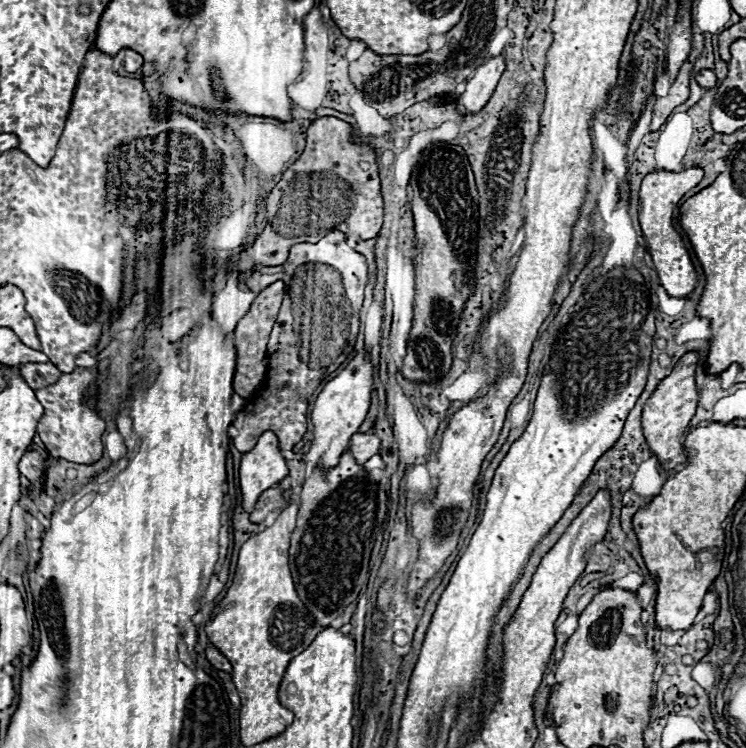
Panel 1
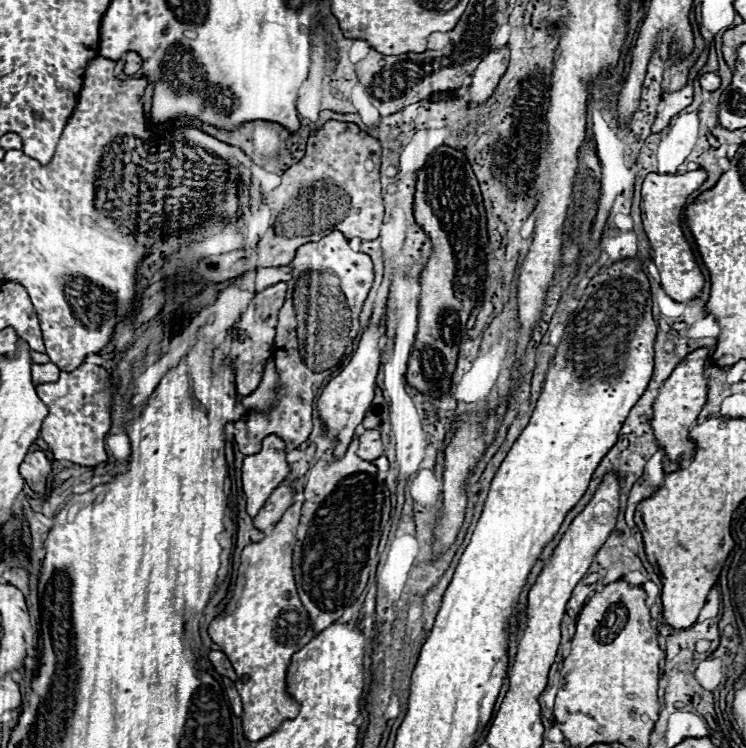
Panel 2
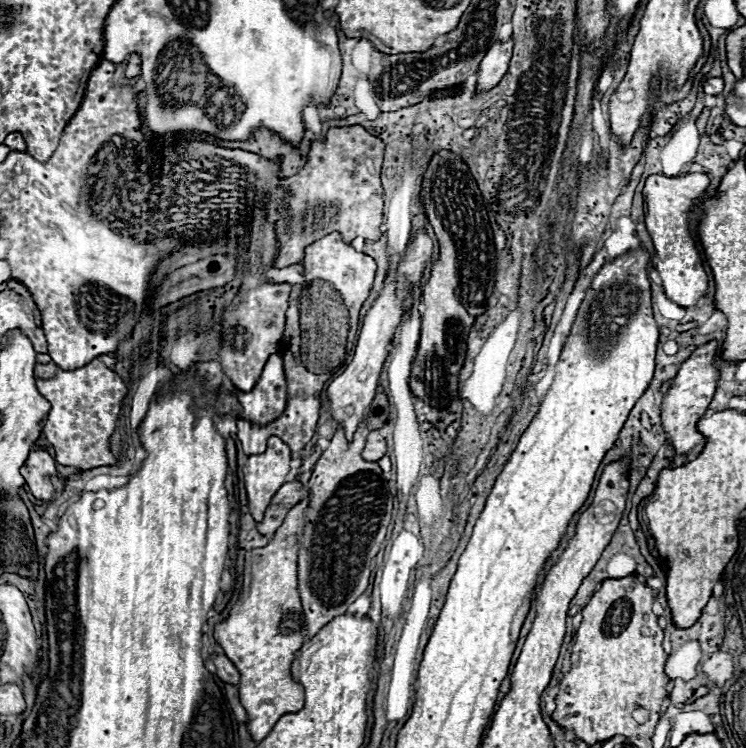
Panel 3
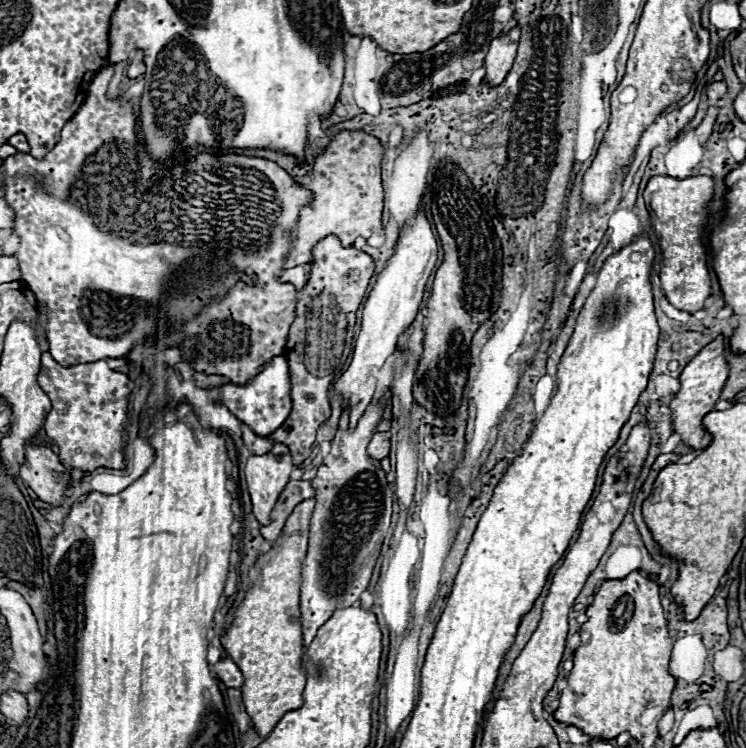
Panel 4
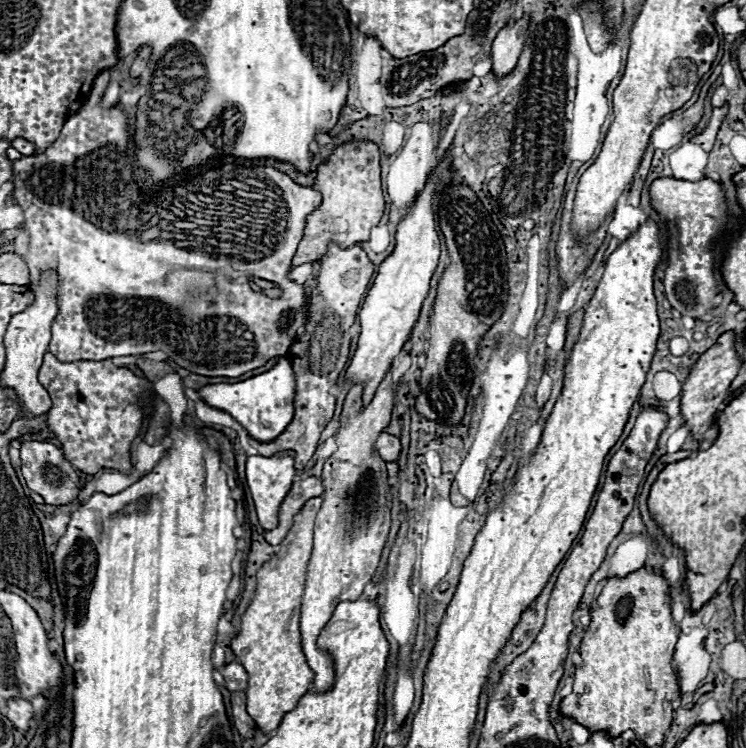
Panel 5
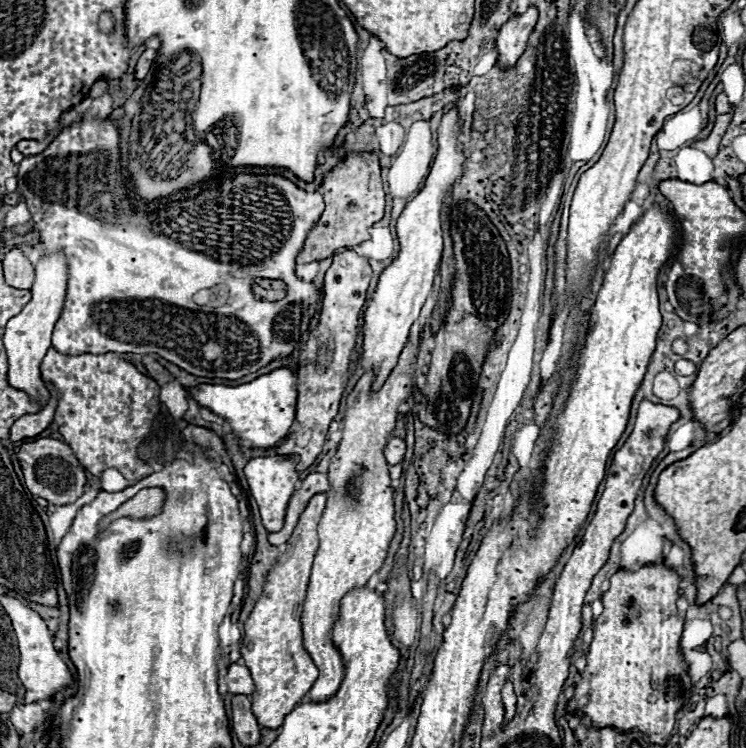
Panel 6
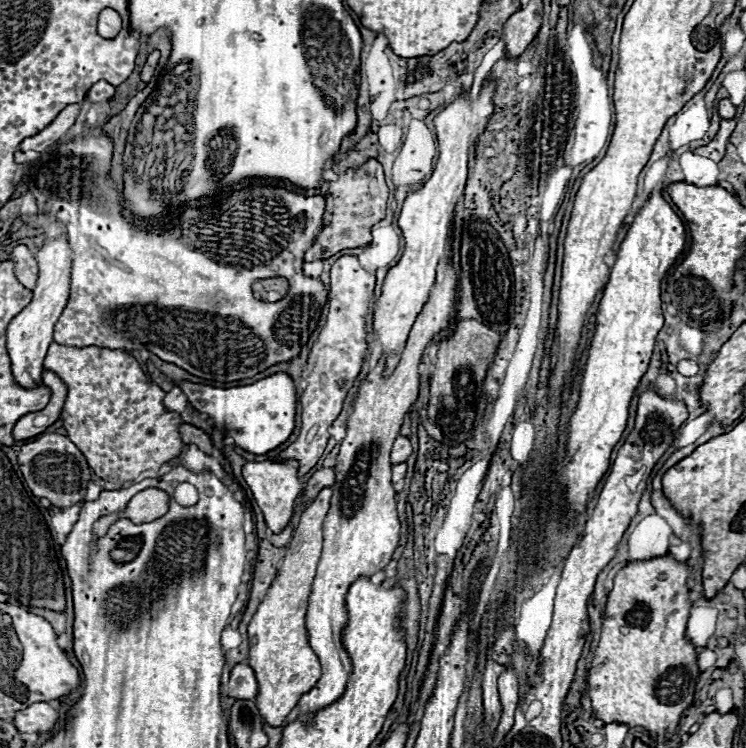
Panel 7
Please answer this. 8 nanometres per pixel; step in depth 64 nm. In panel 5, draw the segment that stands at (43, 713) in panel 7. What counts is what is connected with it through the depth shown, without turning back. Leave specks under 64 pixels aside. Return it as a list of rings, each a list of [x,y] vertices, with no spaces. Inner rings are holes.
[[[14,698],[14,700],[8,702],[6,716],[12,720],[12,724],[14,724],[18,730],[26,732],[26,730],[30,728],[30,720],[34,718],[34,708],[32,708],[32,704],[30,704],[28,700],[18,700],[18,698]]]

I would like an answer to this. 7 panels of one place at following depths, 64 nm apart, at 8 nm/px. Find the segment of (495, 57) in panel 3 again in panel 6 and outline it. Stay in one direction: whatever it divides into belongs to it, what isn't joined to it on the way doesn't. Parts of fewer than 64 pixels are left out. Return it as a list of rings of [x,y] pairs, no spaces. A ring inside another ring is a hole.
[[[530,6],[524,14],[512,16],[506,24],[502,24],[500,34],[496,38],[496,48],[498,48],[498,64],[502,68],[512,68],[522,52],[526,50],[528,38],[538,22],[538,8]]]

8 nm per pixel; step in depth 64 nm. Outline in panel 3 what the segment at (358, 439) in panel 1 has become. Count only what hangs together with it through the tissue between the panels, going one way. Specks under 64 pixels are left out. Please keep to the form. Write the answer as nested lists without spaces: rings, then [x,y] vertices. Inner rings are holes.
[[[372,430],[366,438],[366,448],[362,456],[370,462],[378,462],[386,454],[386,436],[380,430]]]

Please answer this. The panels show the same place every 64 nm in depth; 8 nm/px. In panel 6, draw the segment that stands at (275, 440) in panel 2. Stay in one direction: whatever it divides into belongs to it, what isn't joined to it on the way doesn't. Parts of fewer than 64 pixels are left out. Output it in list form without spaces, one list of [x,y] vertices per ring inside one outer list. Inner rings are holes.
[[[268,456],[268,458],[252,458],[246,466],[244,466],[244,474],[246,480],[250,484],[252,496],[258,502],[260,514],[262,514],[262,524],[268,532],[278,532],[284,526],[284,516],[286,516],[286,508],[288,502],[292,498],[292,494],[296,492],[296,482],[298,472],[296,472],[296,464],[292,458],[282,458],[282,456]]]

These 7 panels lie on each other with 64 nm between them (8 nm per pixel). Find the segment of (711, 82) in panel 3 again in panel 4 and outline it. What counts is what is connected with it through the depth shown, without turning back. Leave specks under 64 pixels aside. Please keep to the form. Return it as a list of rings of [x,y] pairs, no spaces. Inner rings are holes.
[[[712,82],[712,84],[708,84],[706,86],[706,94],[708,94],[708,98],[712,100],[712,102],[716,102],[716,100],[720,100],[724,94],[726,94],[726,82]]]

